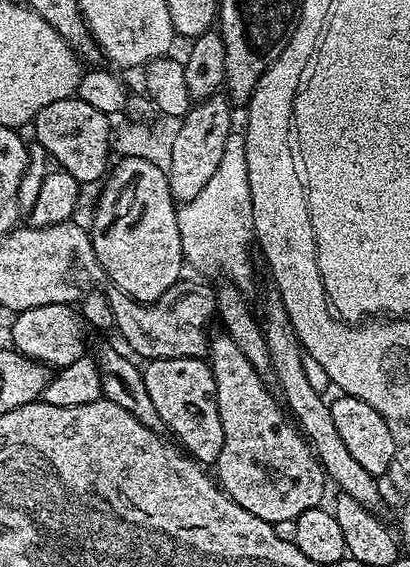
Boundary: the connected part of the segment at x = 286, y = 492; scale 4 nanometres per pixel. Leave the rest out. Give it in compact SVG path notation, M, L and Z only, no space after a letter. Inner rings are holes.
M228 335L211 337L206 359L214 374L218 418L222 418L222 454L218 454L216 459L214 476L224 493L238 502L242 510L250 510L250 514L273 526L295 522L306 510L321 507L323 500L320 499L324 496L326 485L324 467L312 453L311 446L290 419L289 413L282 407L281 401L274 395L273 389L264 384L258 371L250 366L249 359L238 350L237 343Z

